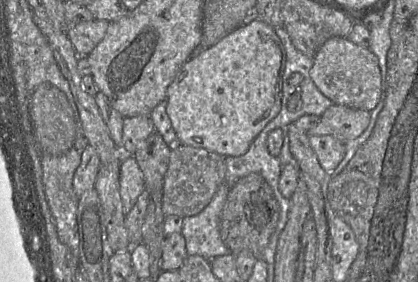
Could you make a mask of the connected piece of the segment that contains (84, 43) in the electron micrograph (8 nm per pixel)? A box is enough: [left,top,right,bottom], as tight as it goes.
[68,19,109,57]

